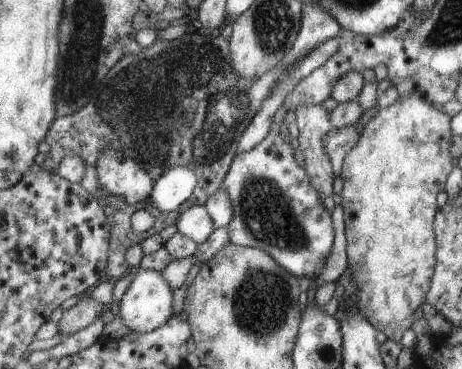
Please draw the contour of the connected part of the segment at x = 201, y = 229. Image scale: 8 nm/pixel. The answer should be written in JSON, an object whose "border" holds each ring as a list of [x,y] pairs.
{"border":[[[191,206],[181,213],[181,217],[175,223],[177,232],[189,237],[196,245],[203,243],[214,231],[211,217],[203,206]]]}

